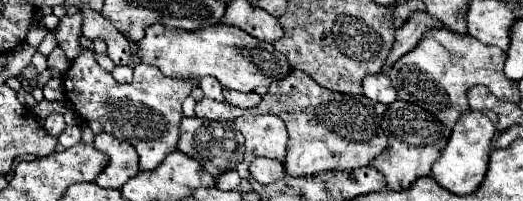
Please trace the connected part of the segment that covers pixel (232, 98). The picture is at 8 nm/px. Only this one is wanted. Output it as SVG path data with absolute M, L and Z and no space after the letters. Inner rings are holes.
M225 89L223 95L225 95L227 103L237 105L237 107L255 107L261 101L261 95L257 95L253 91L251 93L239 93L239 91L233 91L233 89Z

